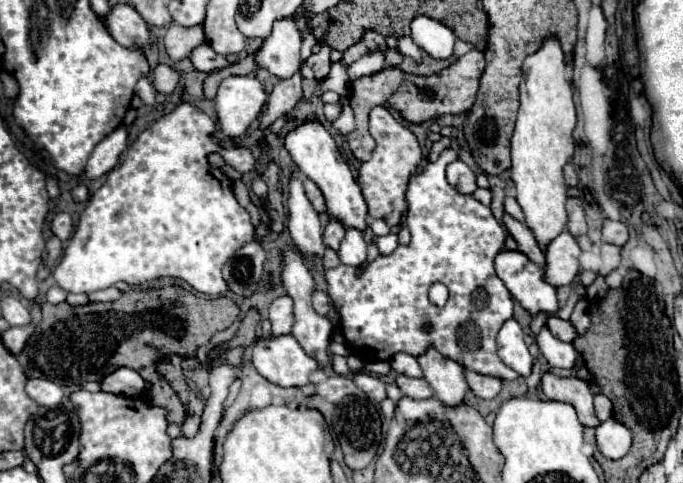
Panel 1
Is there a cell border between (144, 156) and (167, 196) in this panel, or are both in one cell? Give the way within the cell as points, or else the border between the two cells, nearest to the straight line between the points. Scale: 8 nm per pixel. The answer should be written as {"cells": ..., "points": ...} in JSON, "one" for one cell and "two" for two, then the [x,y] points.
{"cells":"one","points":[[160,173],[163,189]]}

